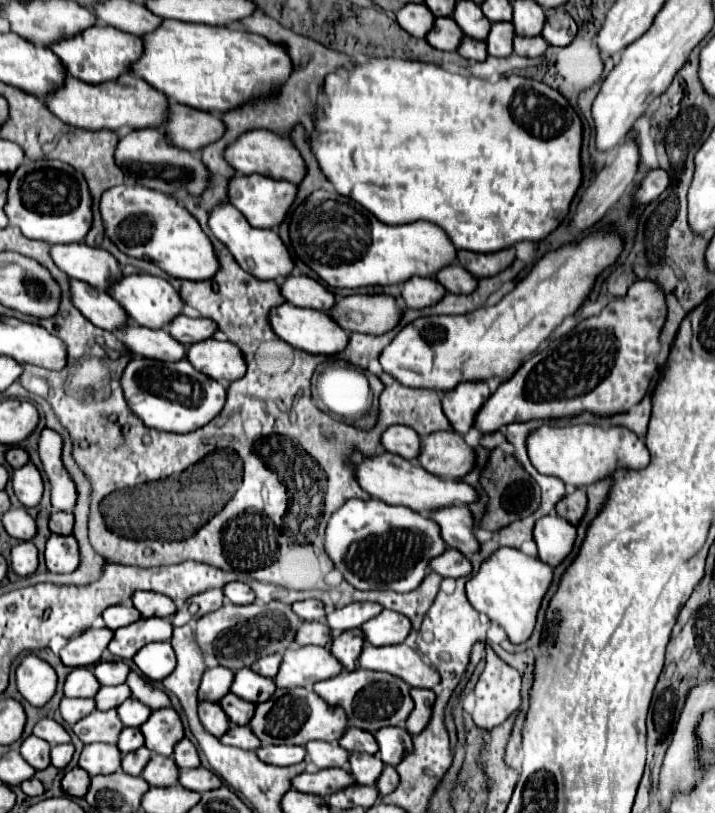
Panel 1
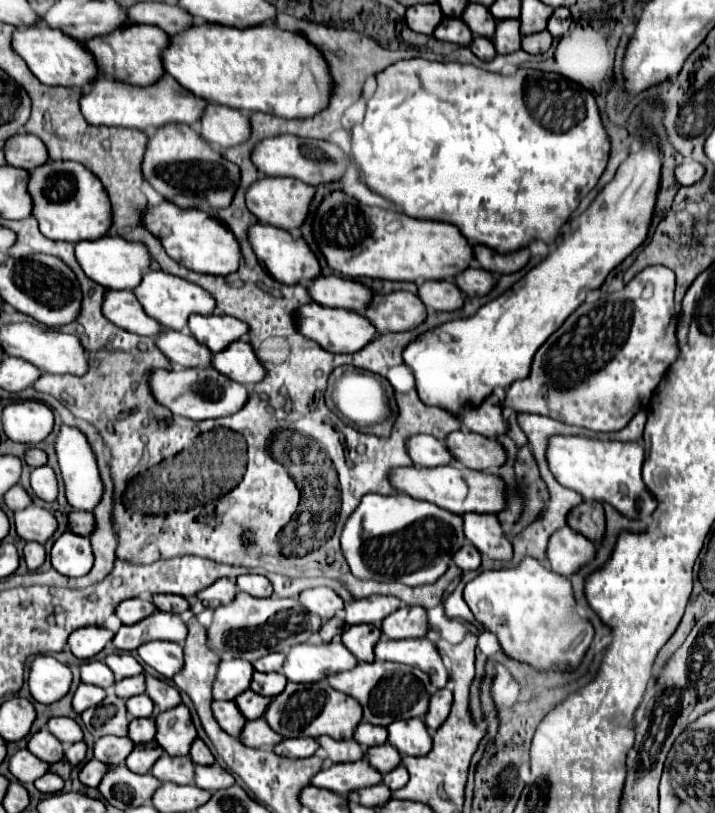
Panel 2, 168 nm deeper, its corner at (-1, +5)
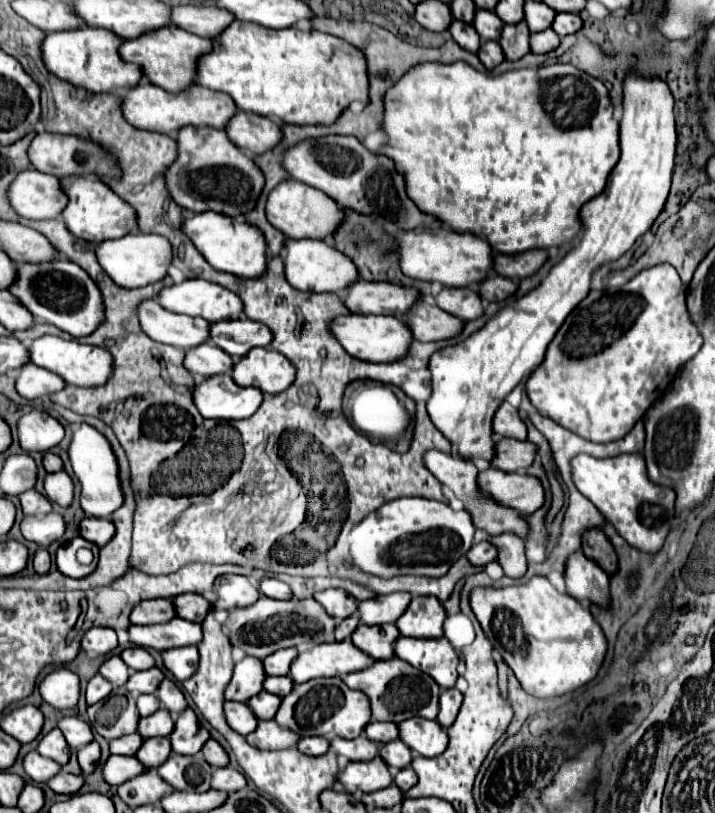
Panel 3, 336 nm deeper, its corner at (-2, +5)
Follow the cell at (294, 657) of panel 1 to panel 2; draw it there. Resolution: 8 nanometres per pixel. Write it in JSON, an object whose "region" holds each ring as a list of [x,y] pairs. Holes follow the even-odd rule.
{"region":[[[341,639],[321,645],[295,645],[287,653],[281,673],[293,683],[313,683],[321,681],[333,673],[355,667],[359,661],[347,651]]]}

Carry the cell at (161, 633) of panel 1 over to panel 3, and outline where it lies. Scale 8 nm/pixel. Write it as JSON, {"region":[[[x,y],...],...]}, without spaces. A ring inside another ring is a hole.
{"region":[[[174,617],[170,623],[164,623],[164,625],[152,625],[152,627],[132,625],[128,633],[130,633],[130,641],[140,647],[168,651],[174,647],[186,647],[186,645],[200,643],[202,627],[198,623]]]}

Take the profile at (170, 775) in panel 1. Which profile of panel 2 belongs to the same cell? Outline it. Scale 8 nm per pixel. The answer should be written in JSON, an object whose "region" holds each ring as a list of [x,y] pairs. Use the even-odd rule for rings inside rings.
{"region":[[[163,753],[157,759],[157,763],[153,765],[151,773],[159,781],[189,785],[189,783],[193,783],[193,767],[195,767],[195,763],[189,757],[171,757],[171,755]]]}

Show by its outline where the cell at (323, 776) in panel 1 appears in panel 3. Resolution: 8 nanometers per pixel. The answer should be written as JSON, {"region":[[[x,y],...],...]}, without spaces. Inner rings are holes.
{"region":[[[376,757],[372,761],[358,761],[358,763],[348,763],[344,771],[340,771],[338,781],[344,783],[348,793],[372,793],[376,789],[384,789],[392,785],[392,775],[388,771],[388,765]]]}

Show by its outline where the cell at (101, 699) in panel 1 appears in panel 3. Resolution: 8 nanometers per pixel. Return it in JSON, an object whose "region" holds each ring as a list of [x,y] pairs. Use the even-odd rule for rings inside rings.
{"region":[[[152,667],[148,671],[132,673],[126,687],[128,691],[134,691],[134,693],[154,693],[162,683],[162,679],[164,679],[164,673],[158,667]]]}

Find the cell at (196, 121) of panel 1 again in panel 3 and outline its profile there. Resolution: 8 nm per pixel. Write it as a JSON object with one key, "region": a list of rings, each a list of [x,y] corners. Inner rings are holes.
{"region":[[[238,111],[226,127],[230,141],[234,141],[246,155],[262,155],[264,151],[274,149],[282,141],[282,125],[250,113]]]}

